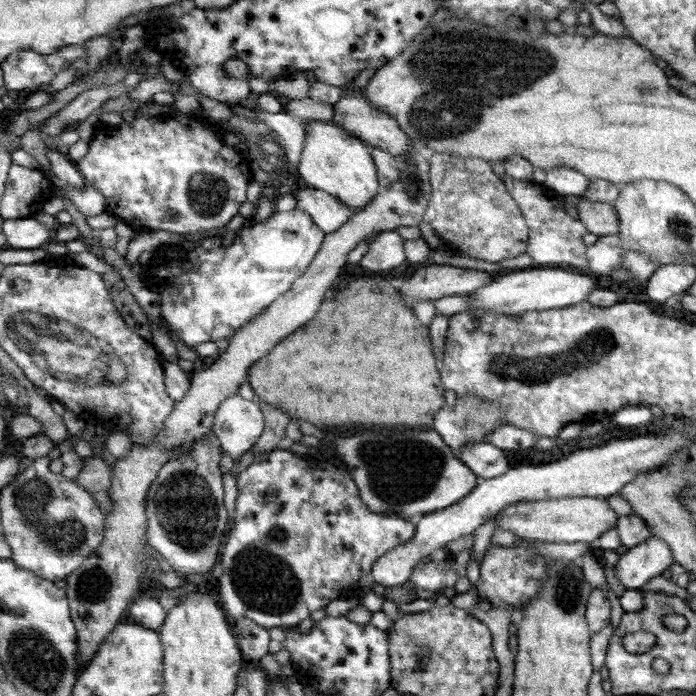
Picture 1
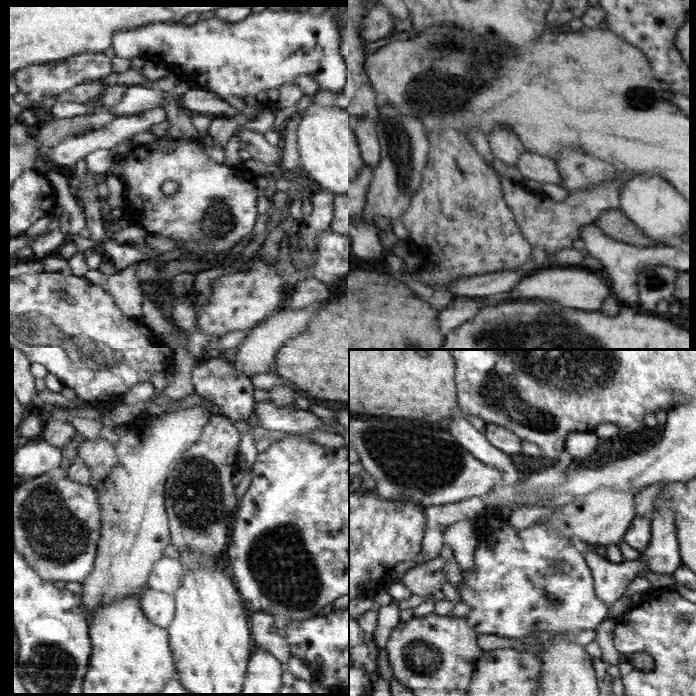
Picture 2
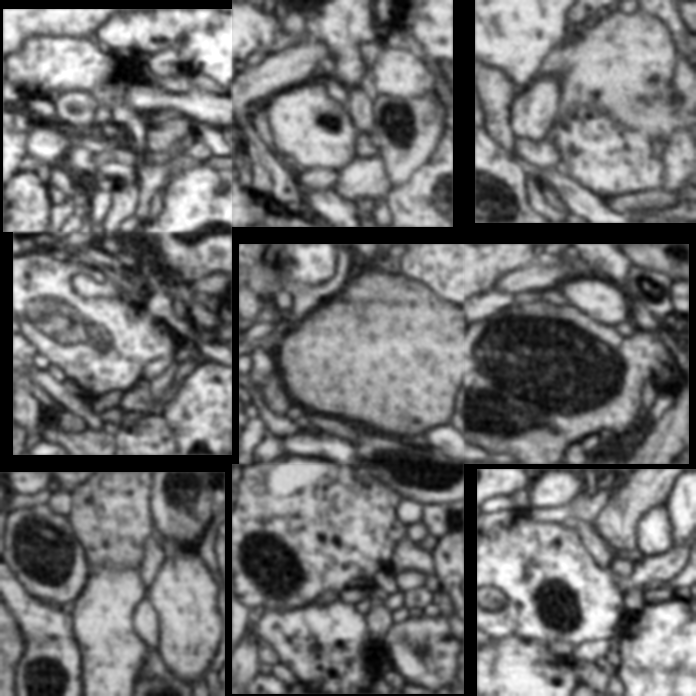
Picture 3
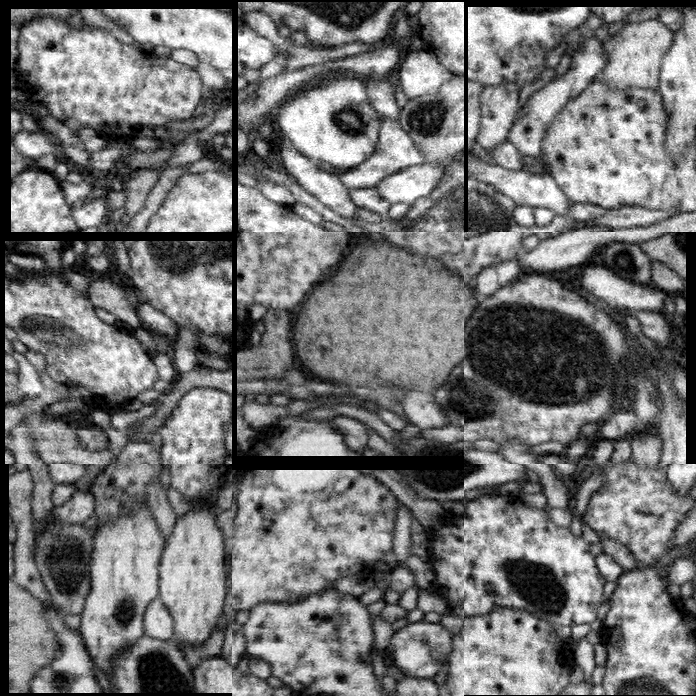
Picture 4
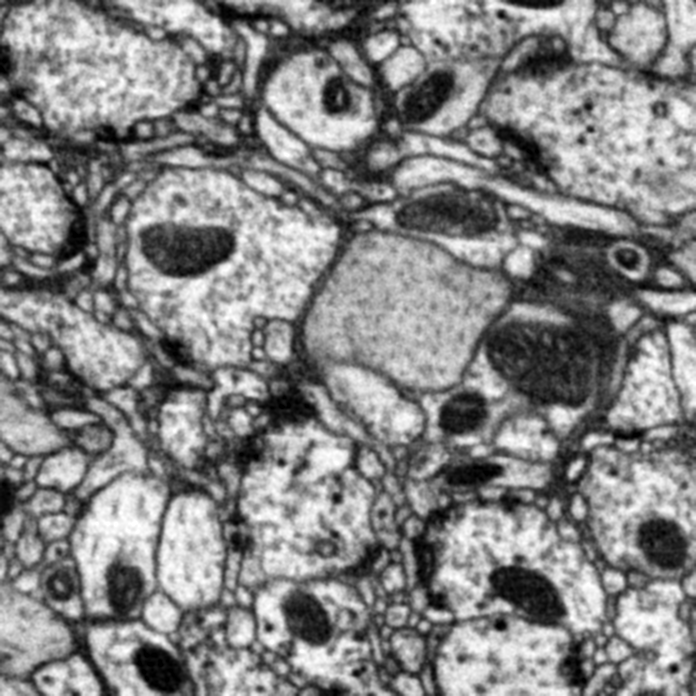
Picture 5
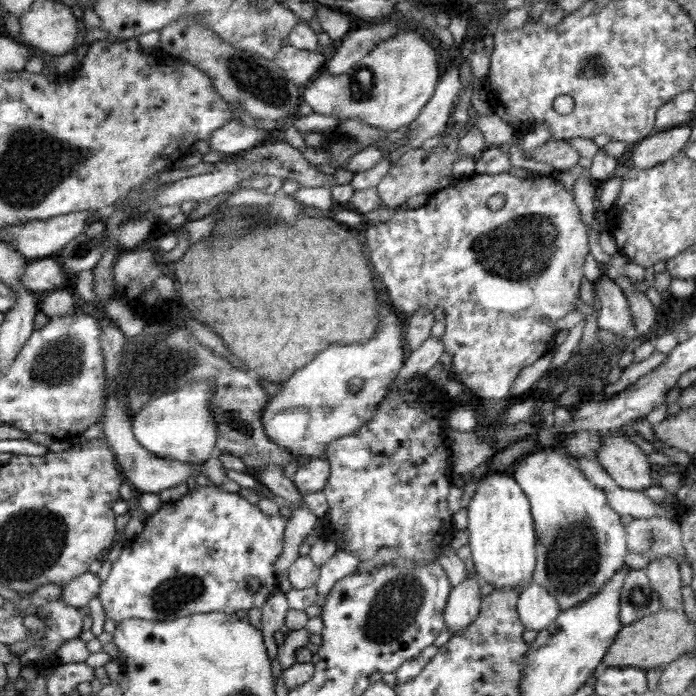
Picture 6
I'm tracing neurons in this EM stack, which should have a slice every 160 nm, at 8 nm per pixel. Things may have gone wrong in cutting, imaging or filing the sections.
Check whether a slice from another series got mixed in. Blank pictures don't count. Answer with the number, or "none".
none

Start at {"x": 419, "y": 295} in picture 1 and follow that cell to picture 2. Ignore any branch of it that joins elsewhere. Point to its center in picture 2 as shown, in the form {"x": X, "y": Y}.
{"x": 485, "y": 286}

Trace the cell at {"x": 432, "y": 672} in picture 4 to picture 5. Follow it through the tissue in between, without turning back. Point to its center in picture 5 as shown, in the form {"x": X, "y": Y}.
{"x": 410, "y": 647}

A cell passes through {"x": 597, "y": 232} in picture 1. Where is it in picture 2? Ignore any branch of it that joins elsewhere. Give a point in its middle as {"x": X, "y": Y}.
{"x": 613, "y": 224}

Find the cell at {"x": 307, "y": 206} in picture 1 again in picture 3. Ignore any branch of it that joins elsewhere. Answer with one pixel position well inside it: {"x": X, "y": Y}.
{"x": 367, "y": 179}

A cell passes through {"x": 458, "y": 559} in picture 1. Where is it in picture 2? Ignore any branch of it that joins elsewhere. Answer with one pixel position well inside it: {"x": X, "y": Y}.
{"x": 425, "y": 580}

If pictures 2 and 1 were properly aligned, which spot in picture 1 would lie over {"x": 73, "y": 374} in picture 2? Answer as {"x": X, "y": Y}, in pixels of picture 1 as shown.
{"x": 63, "y": 381}

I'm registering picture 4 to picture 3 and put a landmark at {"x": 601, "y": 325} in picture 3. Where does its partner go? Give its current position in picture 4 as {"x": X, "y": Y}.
{"x": 593, "y": 311}

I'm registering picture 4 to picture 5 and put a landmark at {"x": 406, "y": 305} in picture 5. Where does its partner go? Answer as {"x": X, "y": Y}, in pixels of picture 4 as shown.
{"x": 406, "y": 298}

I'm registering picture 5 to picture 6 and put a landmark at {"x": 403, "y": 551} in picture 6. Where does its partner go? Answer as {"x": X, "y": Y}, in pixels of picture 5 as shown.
{"x": 292, "y": 551}

